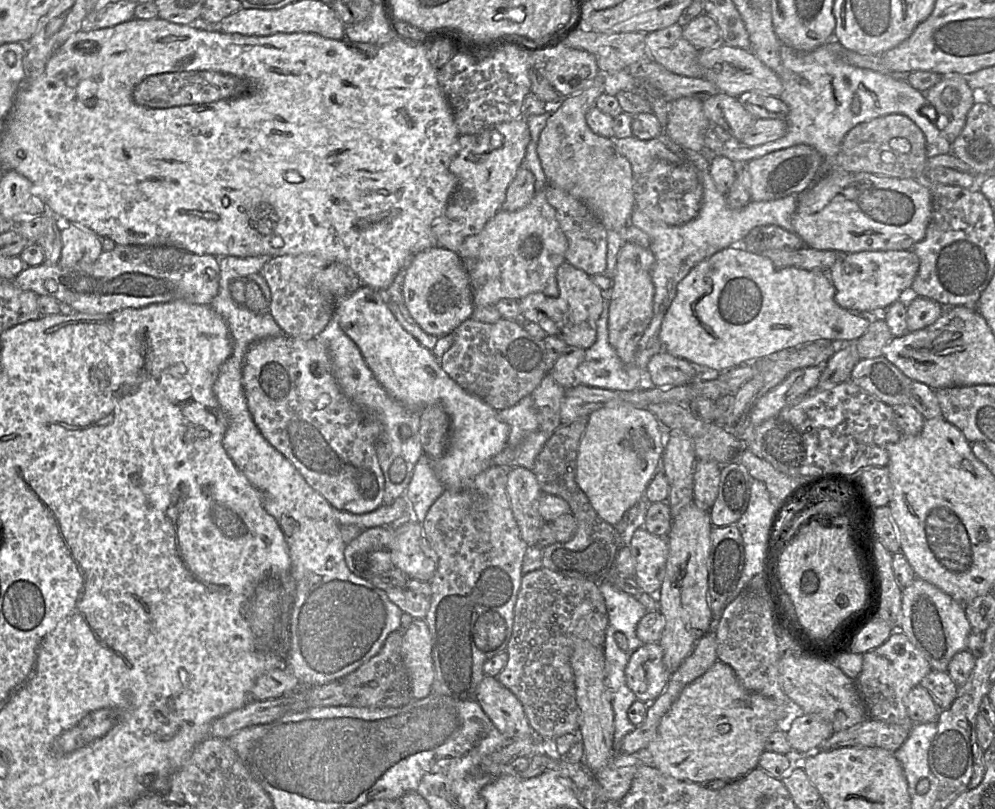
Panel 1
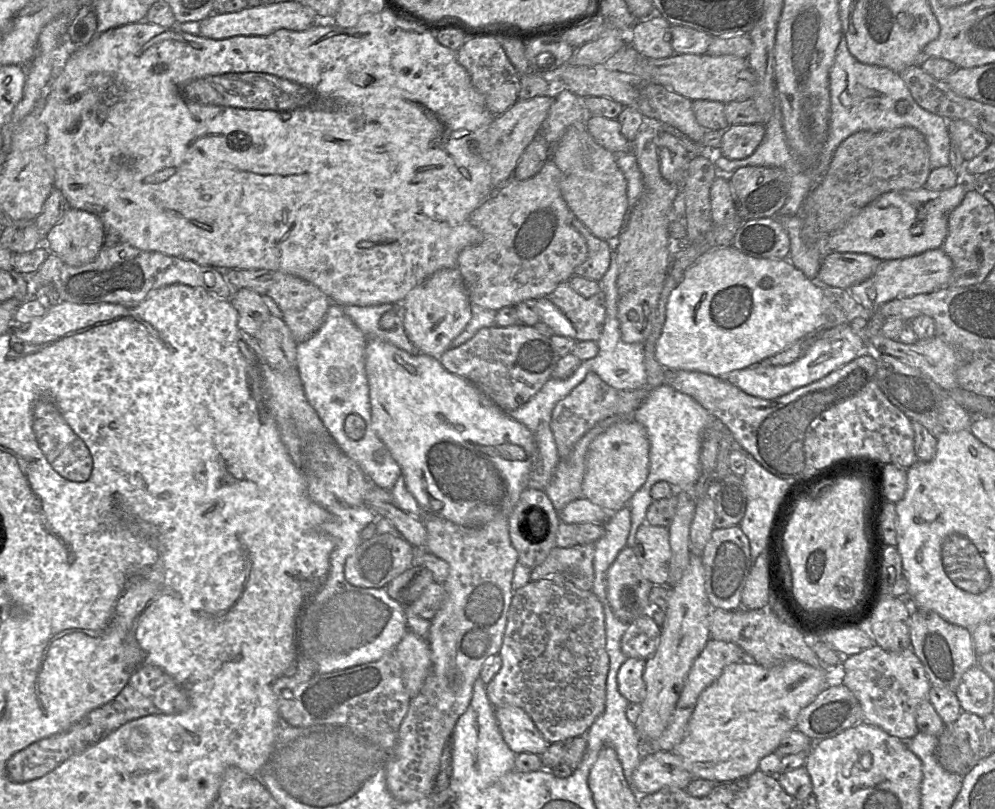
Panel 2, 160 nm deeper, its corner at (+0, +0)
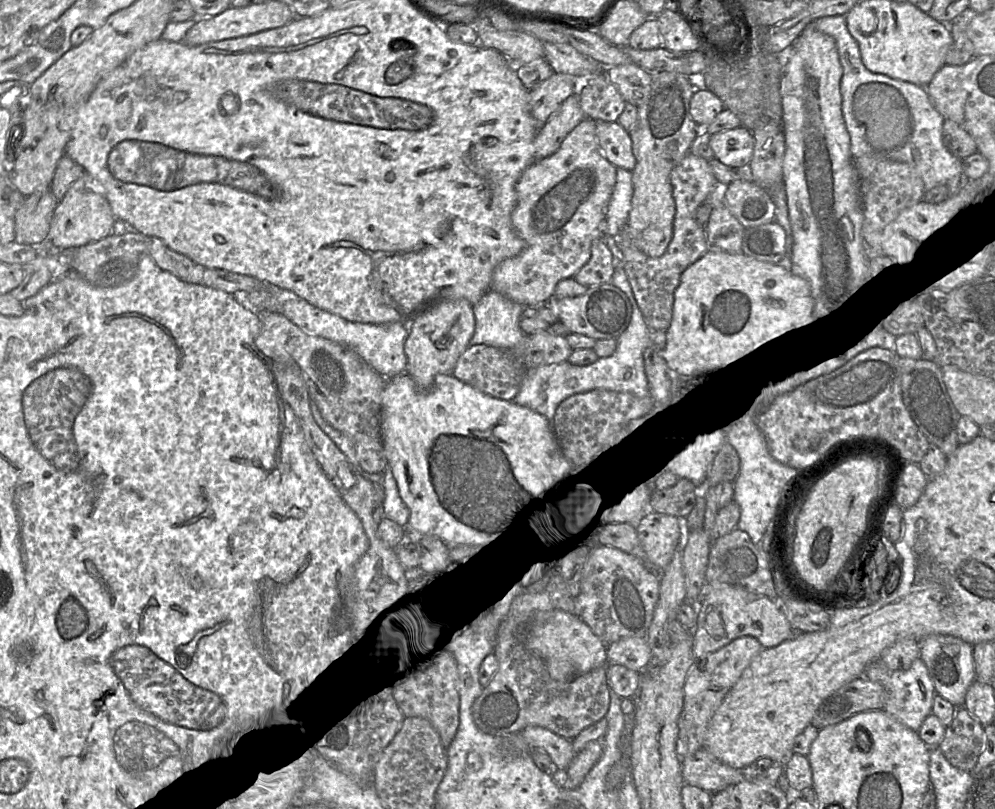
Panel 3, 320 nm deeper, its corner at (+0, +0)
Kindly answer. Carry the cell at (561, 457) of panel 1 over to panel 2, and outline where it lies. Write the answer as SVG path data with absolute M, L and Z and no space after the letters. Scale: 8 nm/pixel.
M576 544L553 548L546 559L531 570L530 581L559 574L577 588L592 591L594 584L594 544Z

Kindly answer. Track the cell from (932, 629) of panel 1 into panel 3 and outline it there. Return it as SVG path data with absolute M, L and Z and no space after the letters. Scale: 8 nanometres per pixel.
M931 634L919 640L920 658L926 664L936 694L954 706L964 706L969 686L976 680L973 645L962 639L943 634Z

